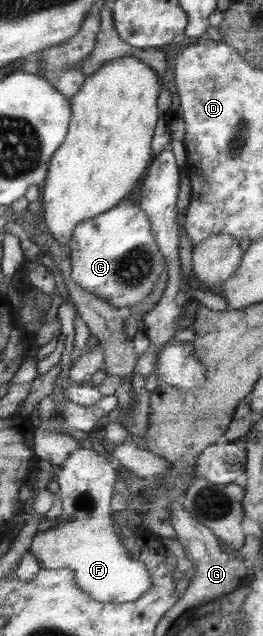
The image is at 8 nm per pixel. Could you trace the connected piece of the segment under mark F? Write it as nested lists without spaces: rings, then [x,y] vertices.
[[[85,447],[75,448],[61,464],[56,480],[59,491],[57,496],[63,515],[69,516],[66,523],[47,530],[38,531],[34,540],[31,540],[28,550],[38,562],[41,569],[68,569],[73,571],[73,583],[93,601],[99,603],[129,603],[139,601],[142,595],[150,588],[151,573],[147,571],[142,562],[131,559],[125,551],[123,543],[117,537],[118,526],[111,519],[111,498],[113,494],[113,482],[115,482],[115,470],[109,466],[105,458],[95,454],[93,449],[85,450]]]

